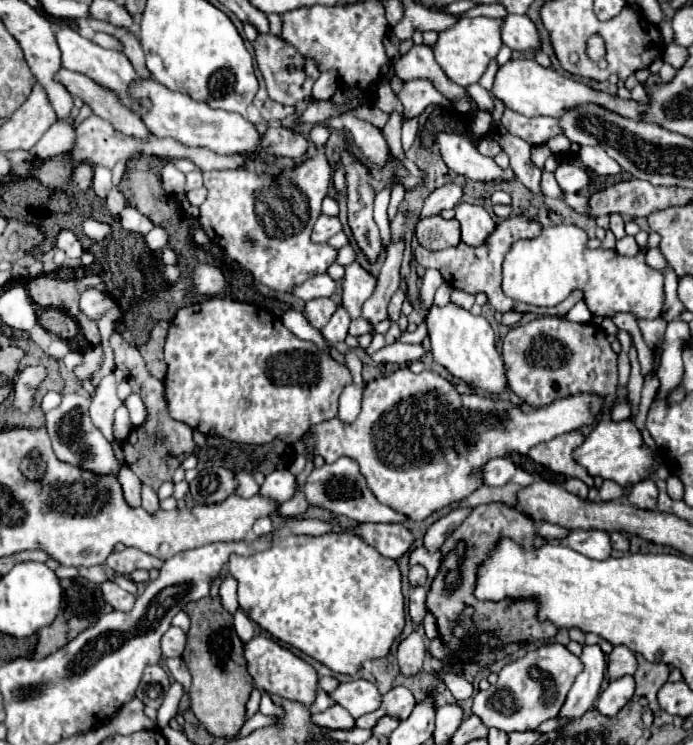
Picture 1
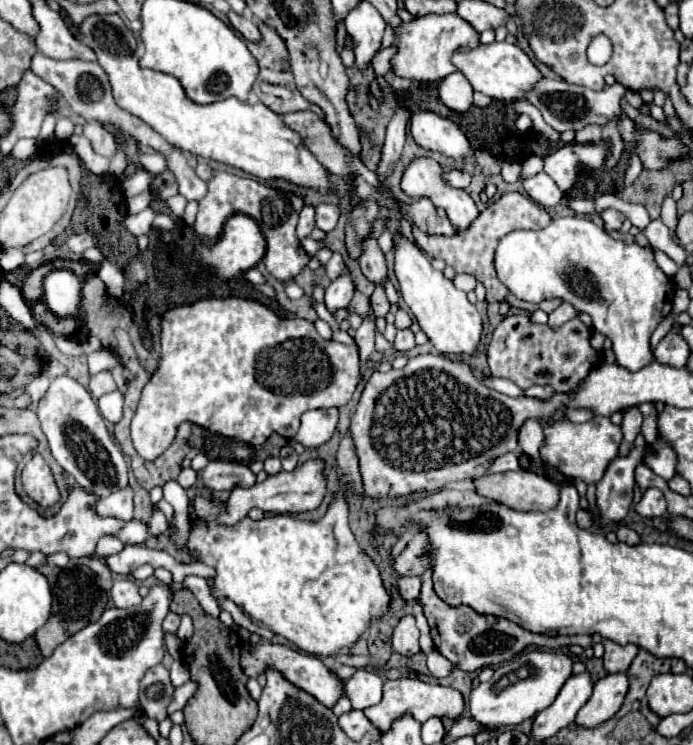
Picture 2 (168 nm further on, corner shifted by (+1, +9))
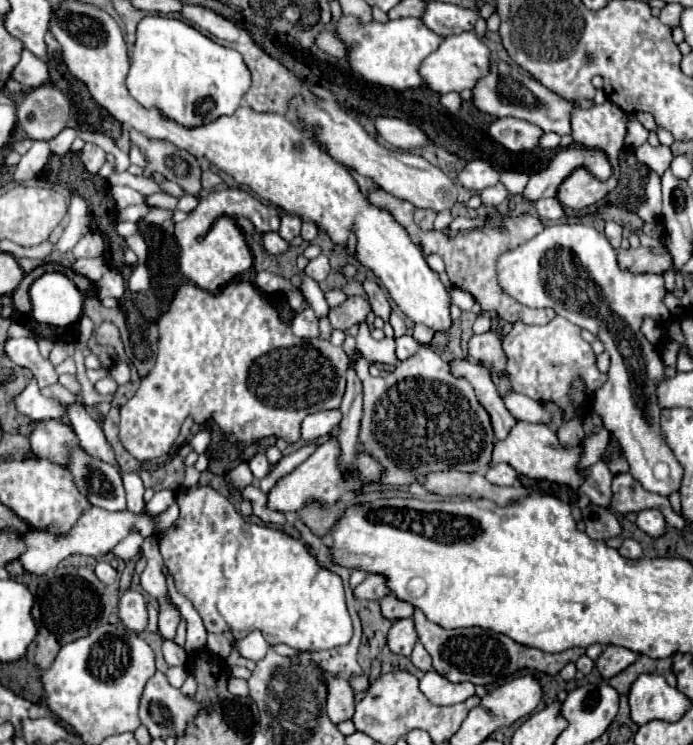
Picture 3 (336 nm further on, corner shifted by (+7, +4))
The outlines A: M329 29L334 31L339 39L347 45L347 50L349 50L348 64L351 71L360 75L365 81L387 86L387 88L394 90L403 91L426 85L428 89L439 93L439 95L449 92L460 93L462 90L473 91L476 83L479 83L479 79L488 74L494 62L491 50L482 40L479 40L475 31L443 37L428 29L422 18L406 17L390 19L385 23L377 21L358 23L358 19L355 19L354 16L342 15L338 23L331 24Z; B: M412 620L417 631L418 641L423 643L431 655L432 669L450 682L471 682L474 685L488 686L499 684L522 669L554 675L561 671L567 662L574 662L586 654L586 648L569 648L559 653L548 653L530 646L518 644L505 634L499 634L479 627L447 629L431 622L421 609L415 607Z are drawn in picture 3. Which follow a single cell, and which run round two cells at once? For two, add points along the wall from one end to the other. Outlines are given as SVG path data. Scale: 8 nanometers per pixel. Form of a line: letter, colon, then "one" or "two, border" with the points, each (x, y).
A: two, border (444, 37), (418, 67), (424, 84)
B: one

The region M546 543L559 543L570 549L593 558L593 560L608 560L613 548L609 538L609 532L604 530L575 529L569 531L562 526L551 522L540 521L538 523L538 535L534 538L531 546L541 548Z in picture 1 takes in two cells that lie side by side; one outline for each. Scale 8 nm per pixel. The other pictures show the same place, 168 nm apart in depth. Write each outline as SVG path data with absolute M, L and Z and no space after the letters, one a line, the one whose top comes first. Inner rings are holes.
M540 521L538 523L538 534L544 536L544 538L563 538L568 533L568 529L552 524L551 522Z
M575 529L569 531L568 535L563 538L544 538L538 534L531 546L541 548L546 543L562 544L562 546L576 550L588 558L593 558L593 560L608 560L611 558L610 553L613 550L609 532L597 529Z

